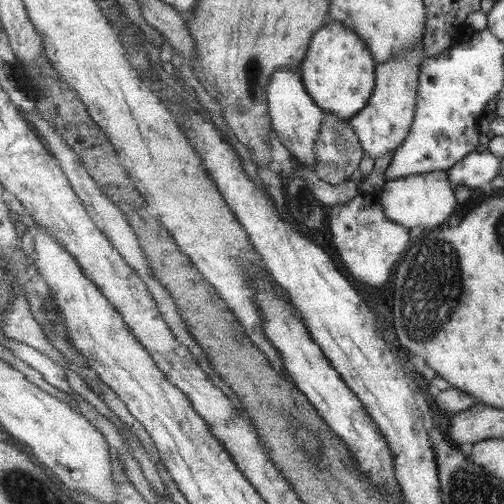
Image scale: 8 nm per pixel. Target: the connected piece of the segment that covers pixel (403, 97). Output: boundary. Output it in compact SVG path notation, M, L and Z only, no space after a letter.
M424 40L410 52L396 56L391 62L376 66L376 90L367 107L350 119L366 154L377 160L394 154L403 146L412 131L416 115L418 90L420 87L420 66L425 59Z

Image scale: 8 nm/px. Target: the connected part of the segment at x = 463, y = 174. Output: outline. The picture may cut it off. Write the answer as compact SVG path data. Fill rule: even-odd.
M490 150L472 152L448 171L449 180L455 186L467 186L471 189L481 188L501 174L502 158Z

